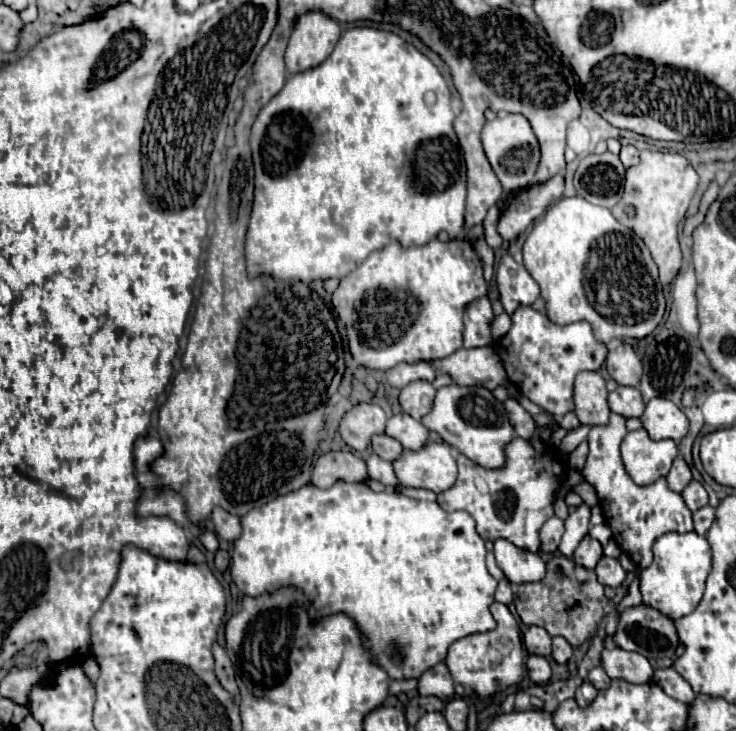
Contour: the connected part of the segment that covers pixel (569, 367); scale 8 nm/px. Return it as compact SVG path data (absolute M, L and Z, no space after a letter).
M520 306L512 314L512 328L496 342L494 348L504 364L508 380L524 396L558 420L574 408L572 390L576 374L582 370L598 370L608 352L604 344L594 340L590 324L574 322L568 326L558 326L532 306Z

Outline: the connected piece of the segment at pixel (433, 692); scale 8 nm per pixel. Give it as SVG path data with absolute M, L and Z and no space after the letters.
M444 662L422 674L418 680L418 692L422 696L438 696L440 700L450 700L454 696L454 682Z

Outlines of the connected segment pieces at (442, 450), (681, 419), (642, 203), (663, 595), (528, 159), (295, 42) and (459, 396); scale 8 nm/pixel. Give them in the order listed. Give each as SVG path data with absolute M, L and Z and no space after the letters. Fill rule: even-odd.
M428 442L420 450L402 450L392 468L400 486L426 488L436 494L450 488L458 474L452 450L436 442Z
M654 398L646 404L640 422L652 440L670 438L680 442L688 432L688 418L686 414L666 398Z
M640 152L640 162L636 166L630 166L626 170L626 182L624 182L624 196L622 200L612 208L612 214L618 222L634 230L636 236L644 240L648 246L658 270L660 270L660 282L670 284L682 264L682 252L678 244L678 222L684 218L688 204L692 196L698 190L698 174L692 168L692 164L682 154L670 154L670 152ZM632 204L636 208L636 216L628 218L624 214L624 206Z
M666 532L654 542L652 552L654 552L652 564L640 572L640 592L644 596L644 604L656 608L670 620L678 620L694 612L694 608L702 600L704 584L712 568L708 540L696 532L688 534Z
M506 114L494 118L492 122L486 122L482 128L482 144L506 192L516 192L518 188L524 188L532 182L540 162L540 148L530 122L522 114Z
M322 12L302 14L294 26L294 32L284 54L286 72L298 74L314 66L320 66L334 50L338 38L338 22L330 20Z
M456 384L440 388L434 398L434 408L422 418L422 424L438 432L446 444L484 468L500 468L504 464L502 448L516 436L504 404L498 402L488 388L464 388Z

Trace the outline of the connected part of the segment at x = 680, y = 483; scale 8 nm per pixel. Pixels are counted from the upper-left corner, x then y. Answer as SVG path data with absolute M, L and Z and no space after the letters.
M678 456L666 476L668 480L668 486L674 490L674 492L682 492L690 482L692 482L692 472L688 468L688 464L684 462L682 456Z

